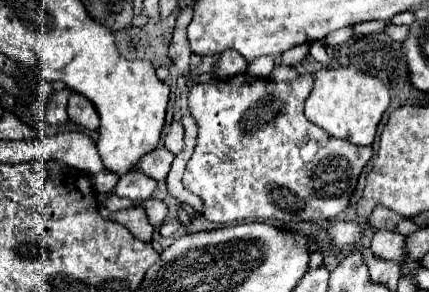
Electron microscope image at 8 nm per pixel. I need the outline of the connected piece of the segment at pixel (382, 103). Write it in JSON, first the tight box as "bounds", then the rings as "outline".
{"bounds":[306,68,390,146],"outline":[[[324,68],[316,72],[314,92],[306,100],[306,118],[324,128],[334,138],[346,138],[358,146],[370,146],[376,138],[376,128],[382,114],[390,106],[388,88],[374,76],[356,68]]]}

